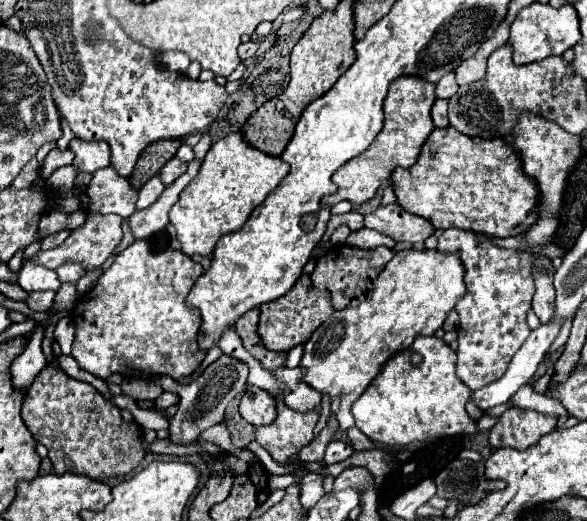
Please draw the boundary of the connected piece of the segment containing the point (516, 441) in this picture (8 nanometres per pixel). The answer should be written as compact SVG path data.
M513 406L489 430L489 444L493 448L525 450L527 446L537 444L541 436L553 432L555 426L555 416L543 416L539 412Z

